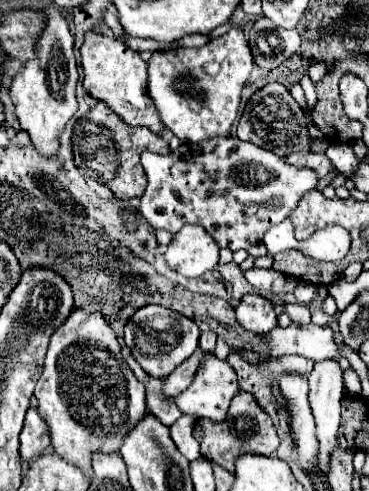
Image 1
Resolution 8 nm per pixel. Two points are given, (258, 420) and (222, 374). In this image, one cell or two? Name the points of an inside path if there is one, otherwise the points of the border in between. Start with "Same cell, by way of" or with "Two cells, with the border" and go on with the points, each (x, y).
Two cells, with the border (195, 421), (208, 419), (215, 423), (224, 422), (227, 418), (232, 398), (240, 391)

